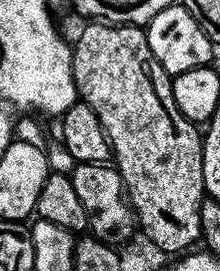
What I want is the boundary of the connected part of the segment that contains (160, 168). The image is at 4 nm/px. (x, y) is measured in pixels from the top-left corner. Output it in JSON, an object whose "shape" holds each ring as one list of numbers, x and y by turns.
{"shape":[[100,19,94,20,81,34,77,37,77,42,72,42,73,51,73,78,75,79,75,87,77,88,77,96,80,100,85,101,91,107,91,111,95,111,95,115,99,119,99,123,103,127,103,131,109,136,109,147,112,156,115,158,116,168,121,171,121,178,125,181,126,186,130,190,138,189,139,192,145,193,145,201,149,205,153,205,153,230,151,230,152,238,161,246,166,255,181,255,186,251,192,250,194,246,201,241,201,220,199,219,199,211,201,210,201,202,203,200,203,171,201,170,201,142,202,134,199,132,198,126,179,111,179,107,175,107,175,95,173,94,173,82,170,74,151,55,151,47,147,43,147,35,145,29,140,25,114,25,106,23]]}

